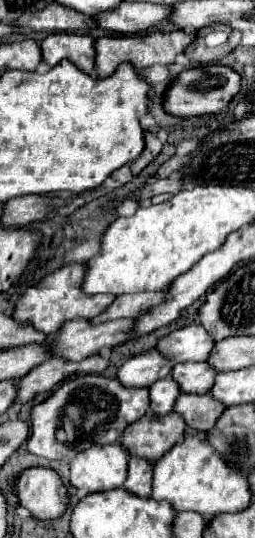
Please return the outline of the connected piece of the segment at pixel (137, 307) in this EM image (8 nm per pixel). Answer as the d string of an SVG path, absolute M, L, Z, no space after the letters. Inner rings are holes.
M134 293L134 295L122 295L116 297L116 301L98 317L94 317L94 323L104 323L110 319L122 319L122 317L138 317L142 313L146 313L146 309L160 305L162 301L166 301L166 293Z

